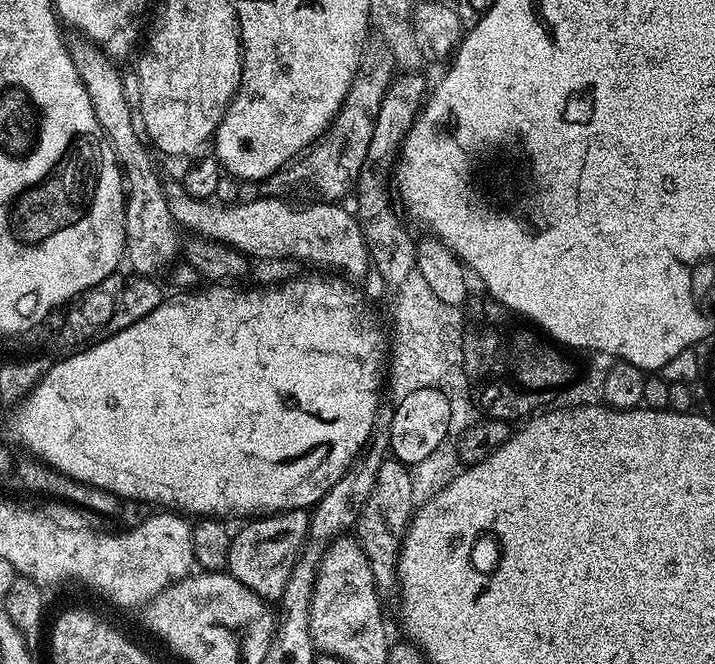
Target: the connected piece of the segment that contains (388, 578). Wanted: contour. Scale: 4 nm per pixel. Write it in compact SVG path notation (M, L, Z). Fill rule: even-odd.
M386 458L379 467L374 490L367 498L356 520L354 536L360 549L366 554L370 572L374 575L376 593L382 600L388 600L399 589L398 562L404 536L414 515L413 482L407 475L403 463L395 458Z

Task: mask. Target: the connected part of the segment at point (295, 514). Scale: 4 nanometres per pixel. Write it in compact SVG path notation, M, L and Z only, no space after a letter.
M296 509L259 517L245 524L248 525L232 537L226 570L250 591L270 602L277 601L284 593L293 566L303 551L308 537L309 513L305 509Z

